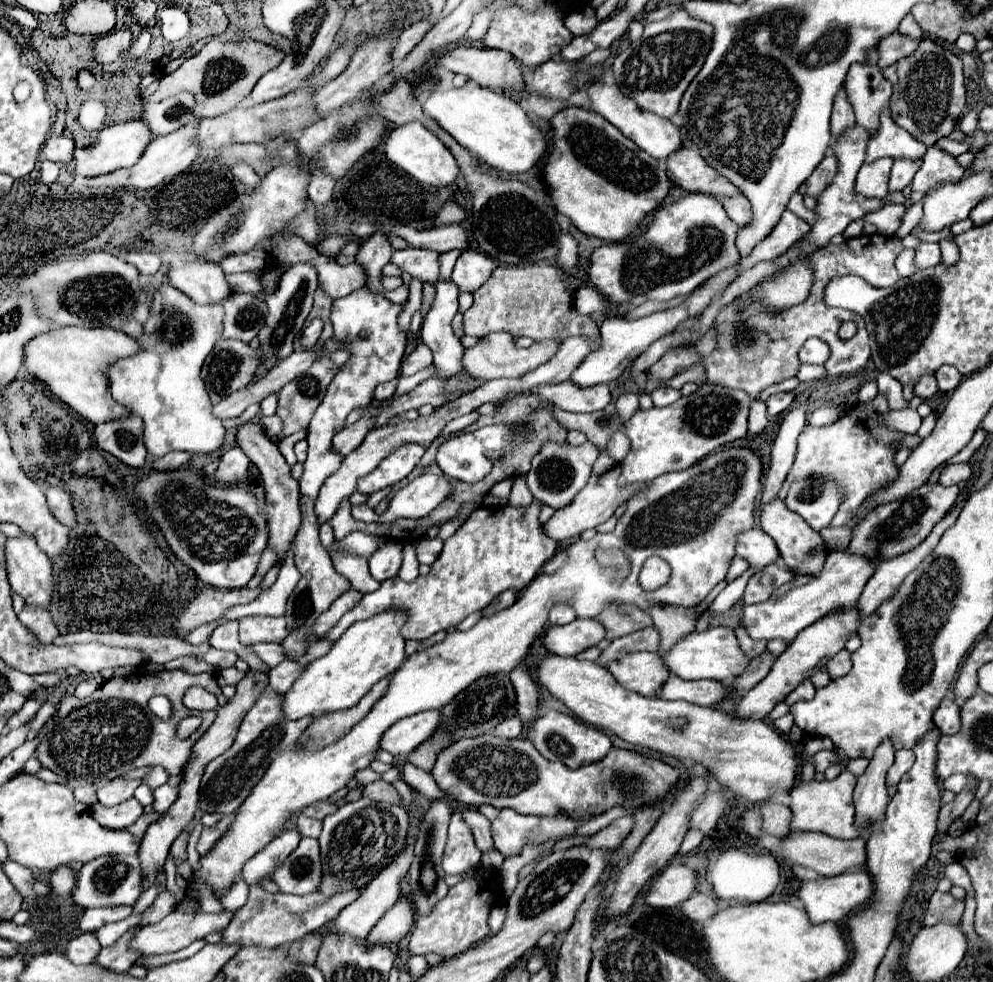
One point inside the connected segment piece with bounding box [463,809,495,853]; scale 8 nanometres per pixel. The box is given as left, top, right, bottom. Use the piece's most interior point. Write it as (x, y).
(480, 826)

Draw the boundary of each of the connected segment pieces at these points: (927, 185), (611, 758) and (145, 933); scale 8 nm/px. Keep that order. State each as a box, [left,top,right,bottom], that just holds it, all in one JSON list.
[[911,147,965,193],[431,733,681,819],[129,911,233,955]]

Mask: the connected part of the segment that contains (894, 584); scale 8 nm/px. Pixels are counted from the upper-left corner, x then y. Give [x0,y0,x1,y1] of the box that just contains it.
[857,499,965,617]

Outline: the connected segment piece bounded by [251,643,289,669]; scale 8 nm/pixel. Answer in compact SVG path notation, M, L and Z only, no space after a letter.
M257 643L257 645L253 645L251 647L255 653L257 653L257 657L263 661L263 663L267 663L271 669L273 667L277 667L281 661L287 661L289 657L285 655L285 649L281 647L281 645L277 645L277 643Z

